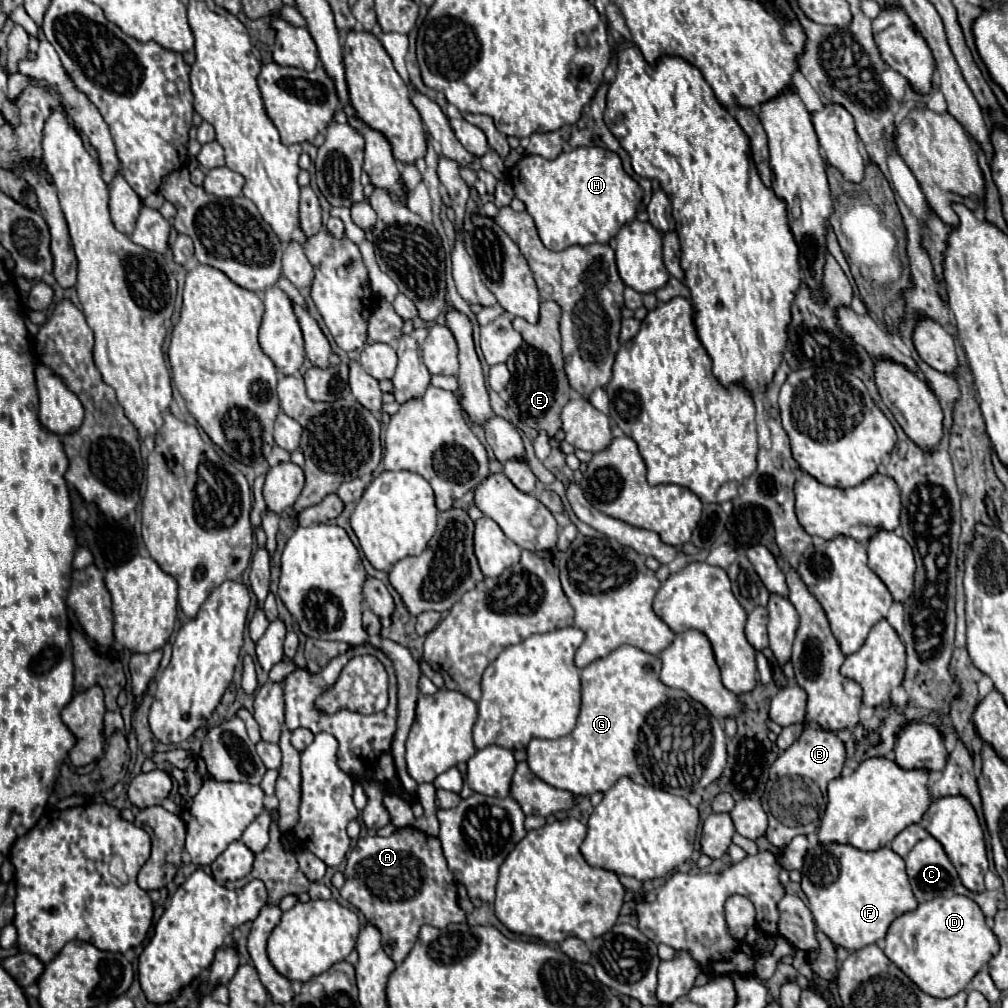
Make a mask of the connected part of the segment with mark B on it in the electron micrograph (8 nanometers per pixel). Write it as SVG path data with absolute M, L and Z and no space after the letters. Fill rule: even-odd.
M806 727L802 731L802 735L784 753L780 753L778 759L772 763L770 781L776 781L778 777L786 777L786 775L788 777L798 775L798 777L806 777L806 779L816 781L820 791L826 791L826 785L832 779L840 777L842 767L844 767L844 759L846 759L844 743L832 731L824 731L820 727Z

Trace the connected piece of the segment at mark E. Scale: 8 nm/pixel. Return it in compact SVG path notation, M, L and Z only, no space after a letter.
M554 301L540 303L540 319L534 325L524 321L522 317L516 317L514 329L522 335L524 347L520 347L516 353L512 353L512 357L506 361L506 365L512 373L508 391L510 391L510 397L518 405L520 421L528 427L546 431L548 439L554 439L554 435L558 433L558 429L562 425L562 421L560 421L562 405L566 405L566 401L570 401L570 393L572 393L566 373L564 373L558 321L560 321L560 307Z

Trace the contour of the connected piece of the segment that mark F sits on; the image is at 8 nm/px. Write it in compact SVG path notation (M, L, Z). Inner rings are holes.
M810 843L804 859L804 867L802 867L802 891L808 899L816 927L836 947L844 947L846 951L856 951L876 943L878 939L884 939L890 923L896 917L910 913L918 907L906 877L904 859L896 855L890 847L882 847L878 851L866 853L860 849L854 849L852 845L812 845Z

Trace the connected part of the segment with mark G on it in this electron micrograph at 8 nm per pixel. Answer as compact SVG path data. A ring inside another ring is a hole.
M622 645L618 647L616 651L612 651L610 655L602 657L602 659L596 659L594 663L590 663L588 667L582 669L582 709L580 709L580 717L578 717L578 723L574 727L574 731L566 737L560 737L560 739L532 739L526 747L526 753L528 753L528 765L532 769L532 773L536 777L540 777L544 783L556 787L556 789L564 789L576 797L590 797L592 793L606 793L620 777L630 777L634 783L640 783L640 785L648 785L648 787L654 787L654 789L662 789L662 791L668 791L672 795L680 795L680 797L688 797L692 791L702 791L704 787L708 787L710 783L714 783L722 769L726 767L726 733L724 733L724 727L722 723L702 705L698 703L696 699L692 699L686 691L680 691L680 689L672 689L672 687L666 687L660 679L658 679L658 673L660 673L660 661L656 655L650 655L650 653L644 653L636 647L630 647L630 645Z

